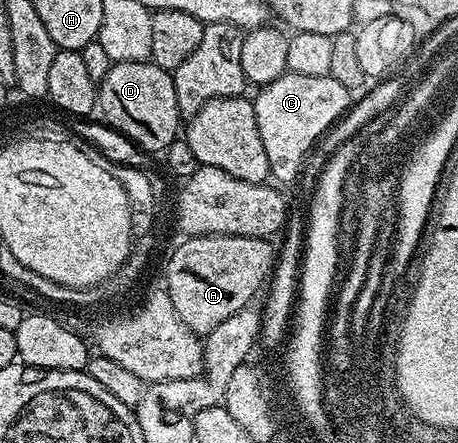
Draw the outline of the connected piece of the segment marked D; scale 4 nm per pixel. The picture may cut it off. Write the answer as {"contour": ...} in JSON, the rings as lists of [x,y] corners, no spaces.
{"contour":[[[152,61],[122,62],[111,64],[108,73],[98,85],[98,109],[105,121],[118,132],[140,145],[146,151],[165,152],[166,147],[177,139],[182,127],[182,116],[176,101],[174,76]]]}

